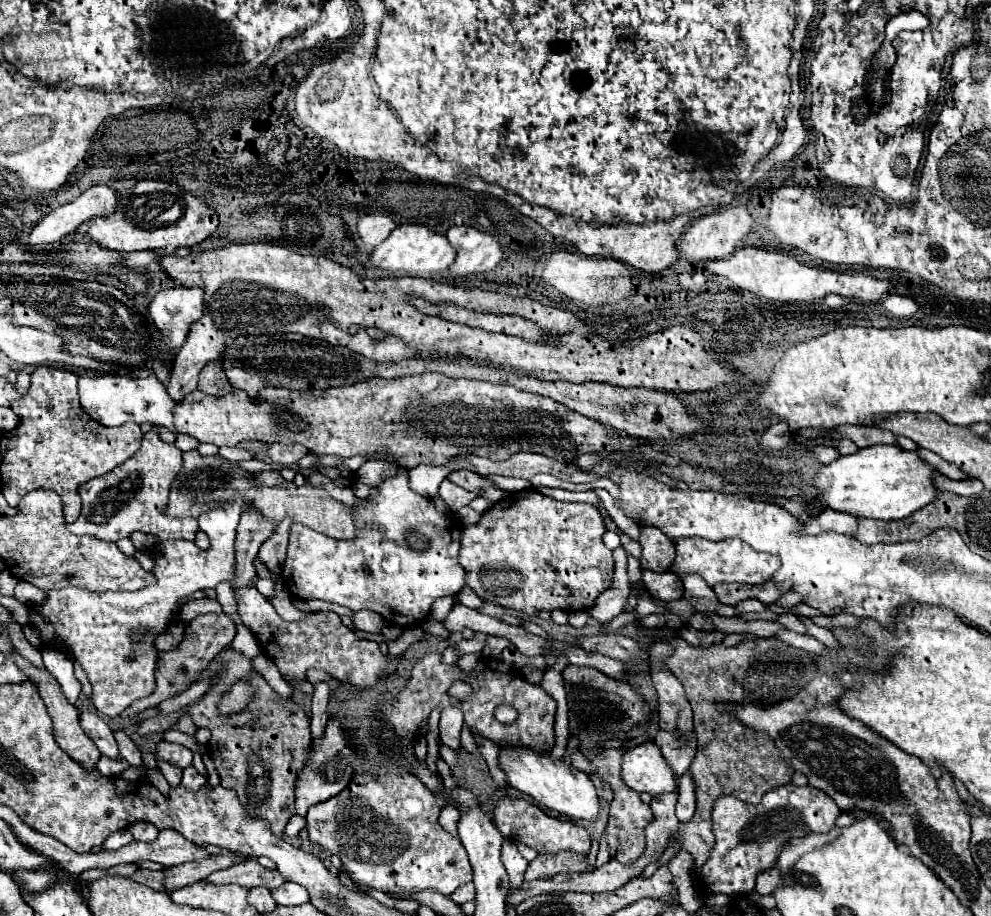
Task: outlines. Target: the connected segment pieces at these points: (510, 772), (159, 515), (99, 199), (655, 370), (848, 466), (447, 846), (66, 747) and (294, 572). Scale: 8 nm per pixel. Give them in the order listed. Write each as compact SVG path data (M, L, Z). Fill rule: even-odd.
M501 749L501 767L507 773L507 781L511 787L531 795L539 805L545 805L551 811L567 815L575 823L595 823L599 819L599 797L595 785L591 783L589 775L577 771L575 767L567 767L559 759L551 759L549 755L537 755L531 749Z
M153 427L151 433L143 435L143 445L133 457L129 457L111 473L81 485L83 511L75 523L67 524L67 529L75 535L93 535L103 541L117 541L121 537L129 537L133 531L143 531L159 539L193 541L199 529L197 519L177 519L165 513L169 503L169 489L183 467L181 455L183 453L175 445L161 441L157 429Z
M95 185L75 201L47 213L29 233L29 245L55 245L93 217L109 217L115 211L117 193L105 185Z
M273 243L229 245L189 257L169 255L161 259L161 265L169 277L179 281L183 287L201 287L205 291L203 317L189 327L189 335L177 351L175 365L169 375L171 381L167 391L175 401L181 401L181 397L197 389L197 375L201 367L205 361L217 359L223 353L227 339L237 339L239 335L299 333L329 345L349 345L351 325L359 325L363 329L377 327L387 335L399 337L411 353L421 353L421 357L449 361L467 359L479 367L497 367L515 375L527 373L545 381L595 381L619 387L645 387L679 393L697 389L709 391L719 383L731 385L739 379L733 369L709 357L703 349L699 333L683 325L657 331L645 339L635 339L623 347L615 347L593 333L589 341L589 329L575 315L555 307L545 307L527 297L463 289L417 277L367 279L331 259L305 257ZM409 297L421 297L433 305L453 303L471 311L519 315L541 327L549 335L549 341L525 341L523 337L509 337L503 333L489 333L485 329L451 323L443 317L421 313Z
M873 445L839 457L829 465L821 465L813 477L813 485L821 493L825 507L833 511L849 513L855 519L901 521L935 499L931 473L933 469L923 463L915 451L893 445Z
M383 761L375 765L375 773L355 775L353 781L339 795L313 805L307 811L305 829L309 833L309 841L319 843L331 853L339 855L339 859L343 861L343 869L361 887L377 889L393 897L409 897L425 889L451 895L457 887L471 881L471 865L461 841L443 831L437 825L437 817L439 807L433 793L411 773L405 773Z
M15 653L15 661L19 665L19 669L29 677L29 681L37 683L39 687L39 695L41 699L45 701L47 705L47 711L49 711L49 717L53 719L53 729L55 729L55 741L59 743L59 747L71 757L75 759L83 769L89 769L89 771L95 771L97 769L97 761L101 757L101 751L95 747L95 743L87 737L87 733L81 729L81 723L79 723L79 711L65 699L59 683L53 679L53 675L47 671L47 669L37 669L33 667L29 661L25 661L21 655Z
M407 473L387 479L379 485L379 495L369 497L367 507L357 507L357 537L349 541L337 541L309 529L305 525L293 525L289 535L287 559L283 563L281 579L285 589L299 599L321 599L353 611L371 609L379 613L387 623L399 627L411 627L429 617L433 601L445 595L455 595L465 585L465 569L459 565L459 519L439 515L433 507L433 501L417 495L409 489ZM421 533L427 539L425 551L415 551L407 535Z

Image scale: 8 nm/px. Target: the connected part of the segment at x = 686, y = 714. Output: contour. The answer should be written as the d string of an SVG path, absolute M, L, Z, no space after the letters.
M655 639L651 645L651 677L659 695L659 727L663 731L679 731L681 735L693 733L693 711L687 701L683 685L665 669L663 661L673 653L671 645Z

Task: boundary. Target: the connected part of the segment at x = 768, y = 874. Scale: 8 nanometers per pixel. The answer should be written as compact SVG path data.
M767 869L761 875L757 875L755 891L761 893L761 895L771 895L777 887L781 887L781 883L783 883L783 879L781 879L779 871L777 869Z

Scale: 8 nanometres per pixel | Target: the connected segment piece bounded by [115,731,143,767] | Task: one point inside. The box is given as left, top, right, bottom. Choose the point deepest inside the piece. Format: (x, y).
(126, 746)

